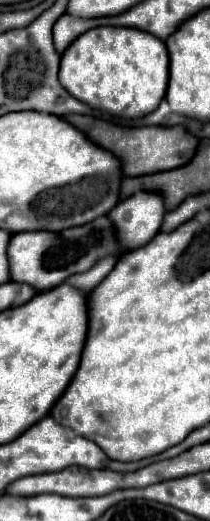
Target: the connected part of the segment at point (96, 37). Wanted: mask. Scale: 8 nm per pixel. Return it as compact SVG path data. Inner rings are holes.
M97 26L73 40L61 56L59 82L77 100L121 118L139 118L153 112L167 92L169 56L157 36L137 28Z

